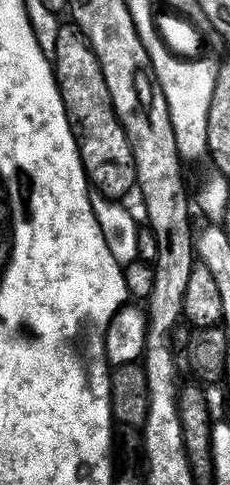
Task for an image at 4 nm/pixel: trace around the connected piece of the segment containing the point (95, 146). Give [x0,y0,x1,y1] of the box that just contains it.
[51,24,137,200]

